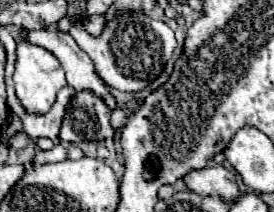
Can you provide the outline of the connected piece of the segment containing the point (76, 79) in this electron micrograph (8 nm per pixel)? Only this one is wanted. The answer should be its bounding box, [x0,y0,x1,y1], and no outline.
[22,30,118,110]

